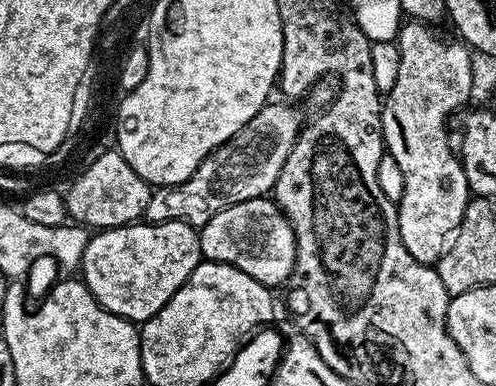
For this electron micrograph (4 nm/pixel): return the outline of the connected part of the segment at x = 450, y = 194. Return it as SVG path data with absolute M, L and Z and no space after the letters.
M406 22L399 28L396 37L396 44L399 44L402 49L398 52L398 73L394 76L394 85L390 88L390 93L385 93L384 103L382 106L382 139L384 141L385 151L392 158L396 158L396 163L399 164L400 170L404 174L404 194L396 202L398 209L398 225L400 226L400 238L404 242L404 250L408 250L408 254L412 254L412 258L416 258L416 262L421 264L437 265L438 259L448 250L450 241L455 232L457 232L460 222L464 218L464 210L466 203L471 200L472 193L468 186L468 178L462 169L462 161L459 160L457 151L452 147L452 140L446 137L446 116L450 116L466 99L470 96L470 91L474 88L474 68L470 65L471 49L465 43L457 42L453 44L450 40L445 40L440 33L429 24L421 22Z

